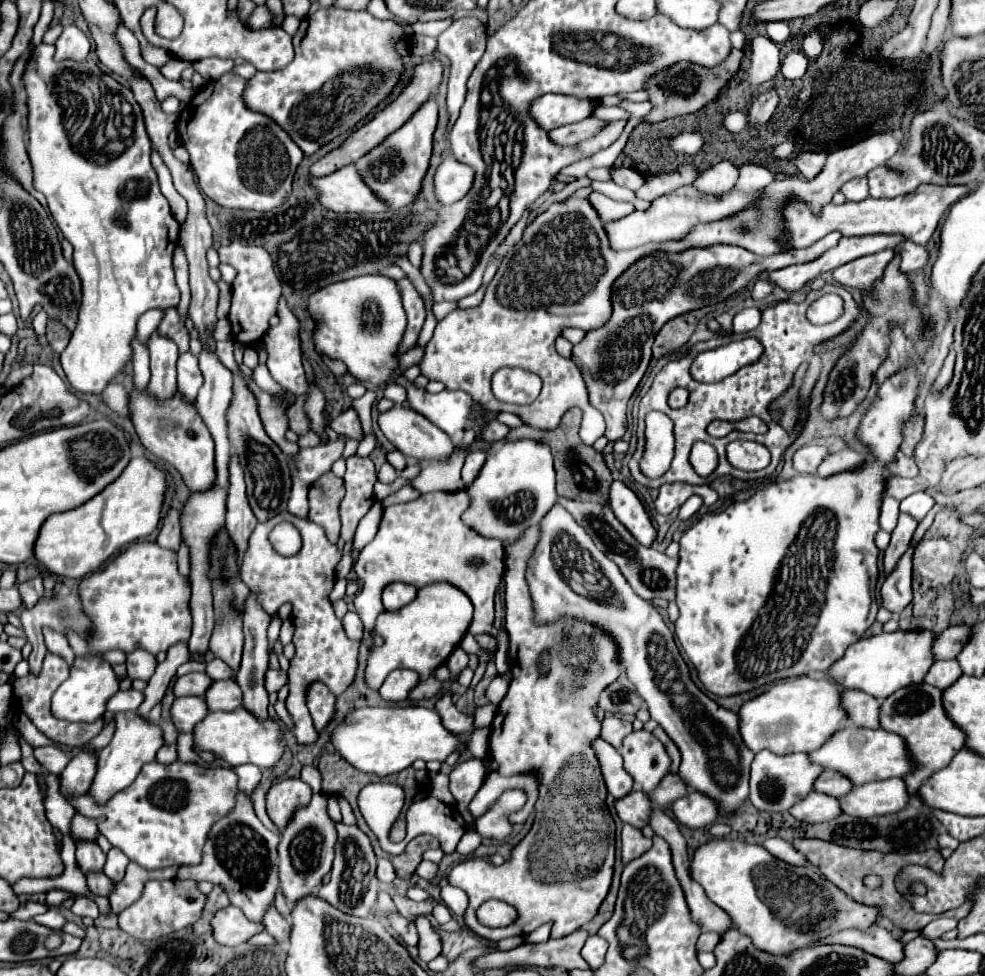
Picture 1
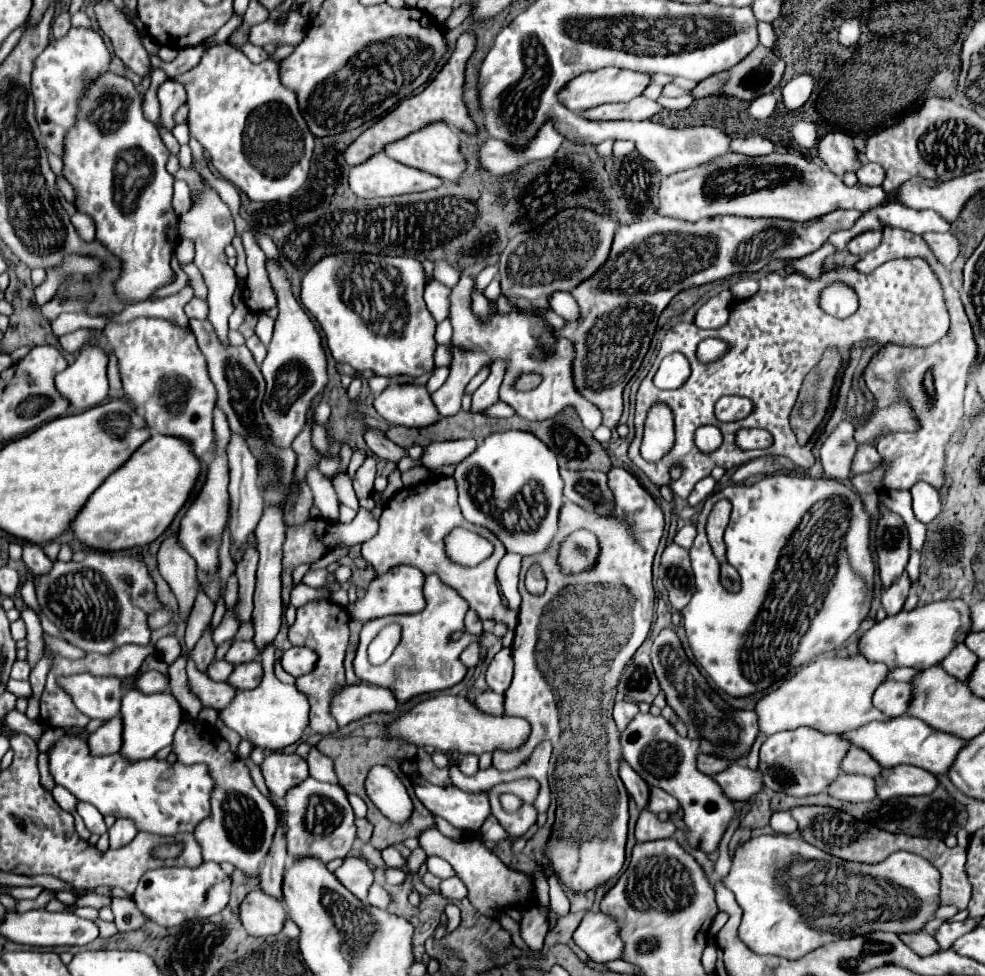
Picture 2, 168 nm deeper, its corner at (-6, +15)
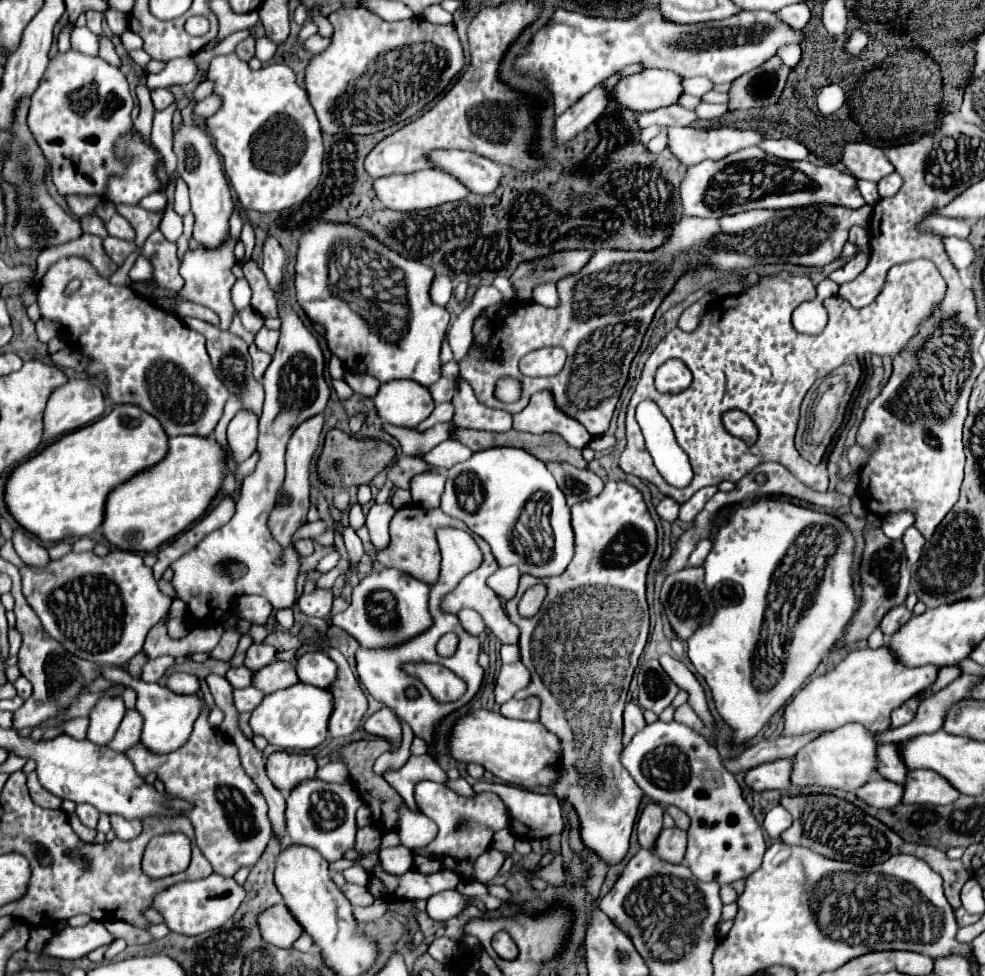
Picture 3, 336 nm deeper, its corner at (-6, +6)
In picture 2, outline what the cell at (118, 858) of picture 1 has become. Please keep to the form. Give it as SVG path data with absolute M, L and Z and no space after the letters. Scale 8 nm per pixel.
M116 818L114 826L108 832L110 832L110 848L122 848L124 844L130 844L134 840L134 836L138 834L138 828L134 828L132 820Z

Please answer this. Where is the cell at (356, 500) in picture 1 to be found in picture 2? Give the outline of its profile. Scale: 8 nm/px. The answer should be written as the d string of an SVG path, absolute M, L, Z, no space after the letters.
M368 458L356 472L354 476L354 490L358 498L368 498L372 496L374 488L374 478L376 478L376 460Z

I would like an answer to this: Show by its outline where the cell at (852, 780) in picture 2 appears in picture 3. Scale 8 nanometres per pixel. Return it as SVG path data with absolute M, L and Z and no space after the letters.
M874 779L864 783L860 789L856 789L856 797L862 799L866 805L876 809L888 809L900 803L902 797L902 785L890 783L886 779Z

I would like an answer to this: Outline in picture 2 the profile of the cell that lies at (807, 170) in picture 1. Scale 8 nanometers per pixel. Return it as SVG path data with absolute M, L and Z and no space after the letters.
M842 132L826 134L818 142L818 156L838 176L842 176L846 172L854 172L862 164L860 152L856 150L852 138L848 134L842 134Z

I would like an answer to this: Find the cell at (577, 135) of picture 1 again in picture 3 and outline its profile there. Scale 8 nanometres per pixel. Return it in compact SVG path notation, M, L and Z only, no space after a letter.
M668 105L668 107L660 107L654 111L644 111L634 115L636 125L640 129L646 129L650 125L660 125L660 127L670 127L670 125L690 125L696 115L694 111L682 109L680 105Z

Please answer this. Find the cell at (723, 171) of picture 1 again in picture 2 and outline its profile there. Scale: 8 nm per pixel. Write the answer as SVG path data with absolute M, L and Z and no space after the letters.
M746 136L746 138L732 140L730 150L740 152L740 154L748 154L748 156L764 156L764 154L774 152L776 144L766 136Z

